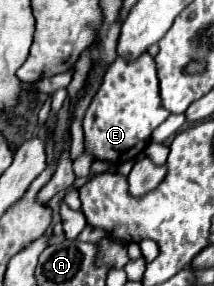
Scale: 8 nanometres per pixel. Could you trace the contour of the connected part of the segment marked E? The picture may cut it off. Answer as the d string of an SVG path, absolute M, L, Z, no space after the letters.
M144 53L136 59L118 55L104 75L104 83L92 99L84 117L84 139L94 159L122 163L144 151L152 131L170 115L158 95L158 77L154 57Z

